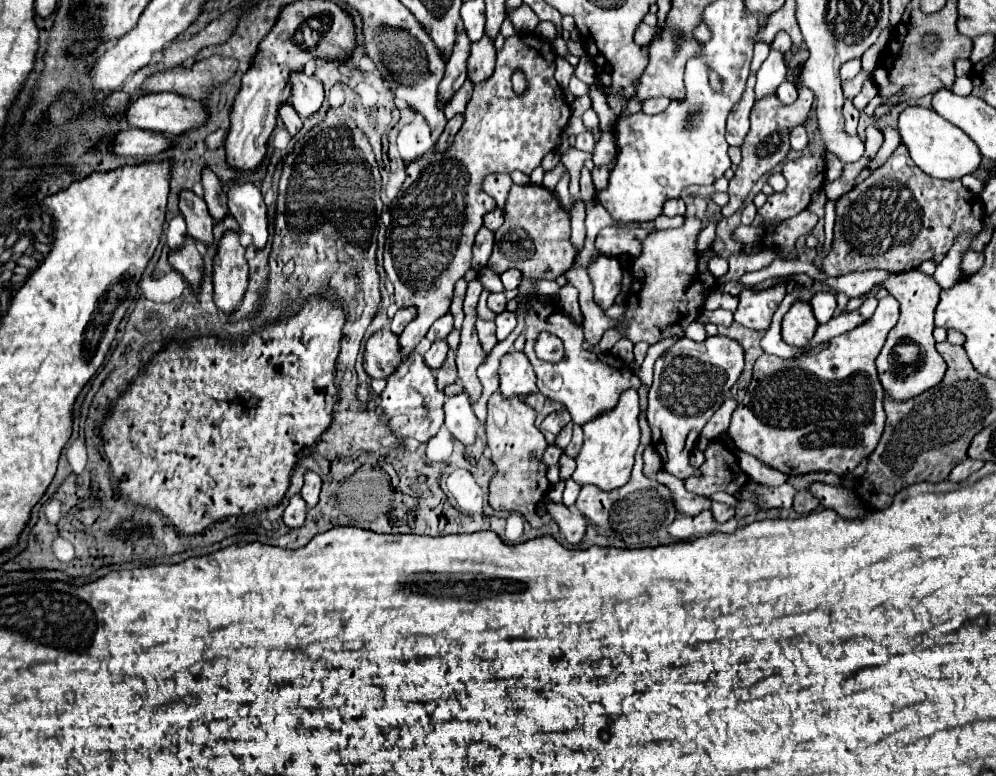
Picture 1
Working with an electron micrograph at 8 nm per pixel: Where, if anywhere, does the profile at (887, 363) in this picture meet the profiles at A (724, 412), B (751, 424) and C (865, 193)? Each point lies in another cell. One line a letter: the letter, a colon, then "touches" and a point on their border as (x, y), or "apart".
A: apart
B: touches (885, 342)
C: touches (904, 271)

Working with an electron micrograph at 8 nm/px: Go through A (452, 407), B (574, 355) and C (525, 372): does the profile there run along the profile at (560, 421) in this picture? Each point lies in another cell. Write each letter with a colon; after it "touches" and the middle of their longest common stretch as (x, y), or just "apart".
A: apart
B: touches (568, 413)
C: apart

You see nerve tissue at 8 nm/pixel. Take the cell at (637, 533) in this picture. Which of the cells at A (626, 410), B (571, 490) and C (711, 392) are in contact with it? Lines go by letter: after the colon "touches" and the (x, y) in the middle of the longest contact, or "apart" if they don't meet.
A: touches (634, 457)
B: touches (578, 495)
C: touches (647, 422)

